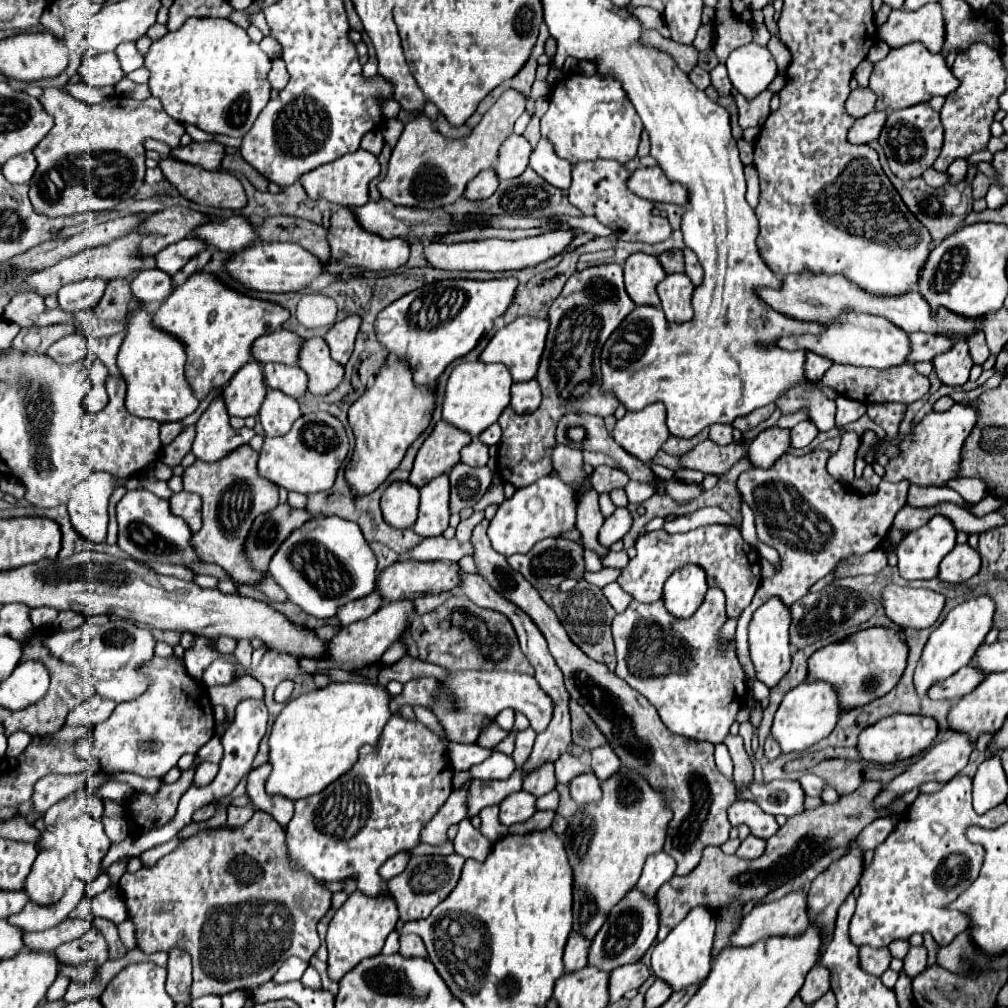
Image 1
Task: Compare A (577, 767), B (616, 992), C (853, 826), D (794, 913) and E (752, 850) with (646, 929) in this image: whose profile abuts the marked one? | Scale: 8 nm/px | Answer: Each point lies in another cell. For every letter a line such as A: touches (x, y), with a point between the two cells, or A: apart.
A: apart
B: touches (625, 964)
C: touches (658, 908)
D: apart
E: apart

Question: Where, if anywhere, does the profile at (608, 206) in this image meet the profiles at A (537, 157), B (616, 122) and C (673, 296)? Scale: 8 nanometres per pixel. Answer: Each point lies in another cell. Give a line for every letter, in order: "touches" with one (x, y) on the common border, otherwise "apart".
A: touches (571, 176)
B: touches (599, 158)
C: apart

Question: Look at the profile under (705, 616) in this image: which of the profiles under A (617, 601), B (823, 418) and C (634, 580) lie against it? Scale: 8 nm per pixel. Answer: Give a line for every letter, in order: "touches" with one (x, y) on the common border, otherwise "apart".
A: touches (625, 608)
B: apart
C: touches (724, 598)

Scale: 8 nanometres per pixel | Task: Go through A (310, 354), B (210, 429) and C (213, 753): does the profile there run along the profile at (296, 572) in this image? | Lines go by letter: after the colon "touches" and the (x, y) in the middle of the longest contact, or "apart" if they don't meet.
A: apart
B: apart
C: apart

